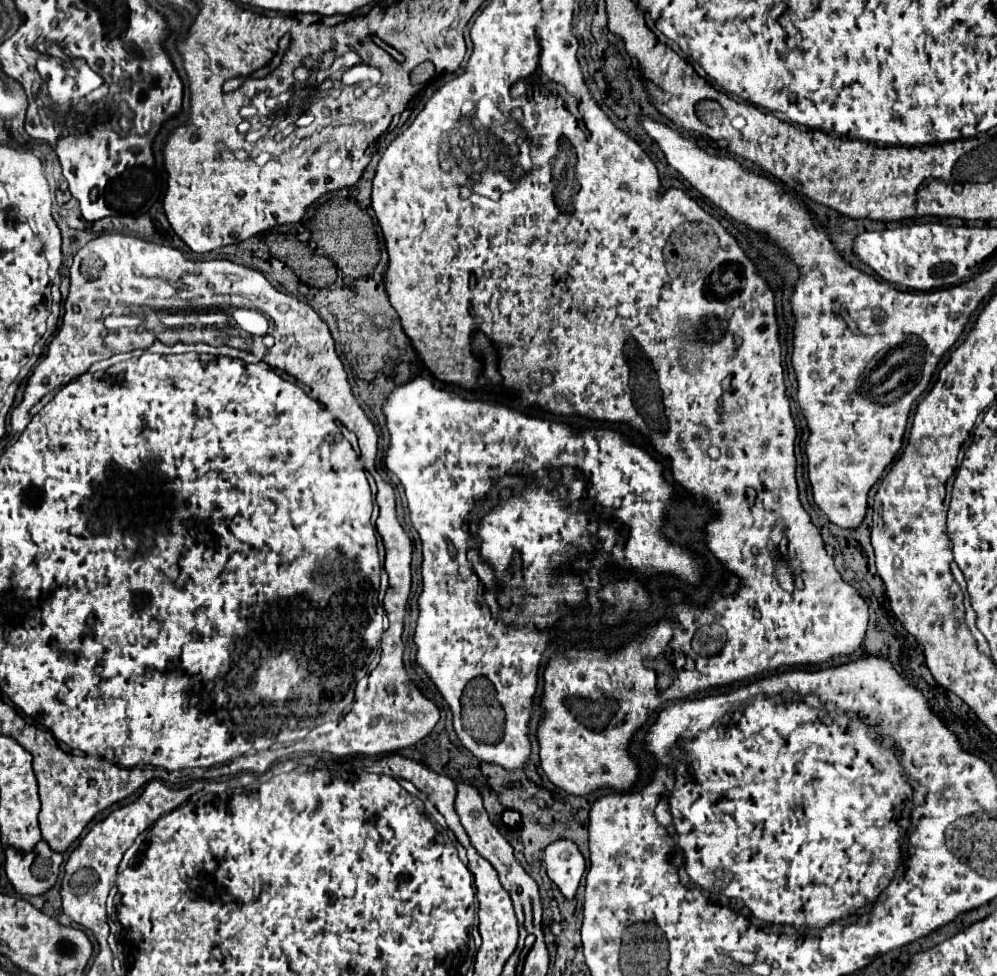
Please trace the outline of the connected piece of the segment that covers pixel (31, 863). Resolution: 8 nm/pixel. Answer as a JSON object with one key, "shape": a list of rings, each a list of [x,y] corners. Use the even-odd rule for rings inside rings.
{"shape":[[[45,841],[37,843],[33,853],[17,853],[17,849],[7,849],[5,853],[5,873],[17,893],[45,895],[55,885],[63,857],[53,853]]]}

